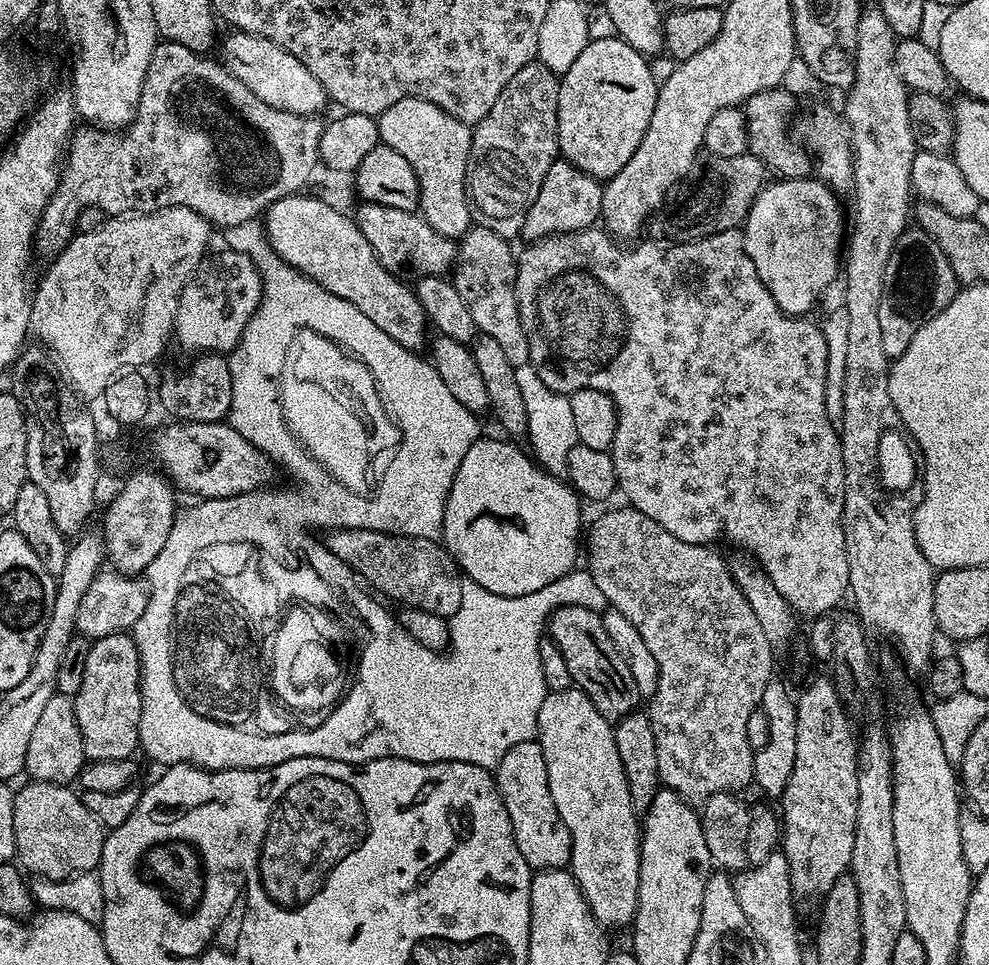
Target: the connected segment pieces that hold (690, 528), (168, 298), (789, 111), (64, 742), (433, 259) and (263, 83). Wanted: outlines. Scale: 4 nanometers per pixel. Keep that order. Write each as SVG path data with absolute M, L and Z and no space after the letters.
M593 226L583 228L581 232L564 232L560 236L548 236L544 240L537 240L529 243L527 245L528 249L524 253L519 253L516 261L516 301L518 302L518 314L522 318L522 330L526 330L528 363L538 374L538 378L542 378L542 382L546 382L546 386L550 390L571 394L578 391L579 388L593 388L594 390L605 392L613 400L613 404L616 407L617 426L610 451L619 491L622 496L624 492L625 498L628 499L625 501L631 507L638 509L642 514L646 514L646 518L654 518L654 522L658 522L658 526L662 526L662 530L674 534L674 538L678 538L682 542L711 545L716 542L712 540L720 540L725 536L734 547L745 548L749 552L745 553L755 563L759 564L762 570L766 570L770 582L774 582L774 587L778 589L778 594L782 594L782 598L786 598L786 602L797 617L804 618L804 616L808 616L807 618L815 618L827 616L833 611L831 608L839 606L840 599L843 596L847 597L849 595L850 562L846 558L846 534L844 533L846 470L842 462L842 446L840 445L840 434L837 425L832 424L826 414L827 346L826 340L823 338L821 325L816 322L811 324L808 318L804 316L787 316L778 306L778 302L774 302L774 298L770 298L770 290L766 290L766 286L762 286L762 278L758 278L758 270L754 270L754 262L750 262L750 254L746 254L744 233L740 228L722 230L718 234L710 234L706 238L698 238L681 244L669 244L665 241L651 238L645 239L645 241L645 244L636 244L633 248L623 248L620 245L623 243L617 242L607 231Z
M170 206L169 208L159 208L153 212L137 212L105 219L104 224L98 226L98 230L76 232L72 239L68 241L68 245L55 253L53 260L56 261L49 266L48 273L40 280L40 285L37 288L35 285L34 288L32 313L29 320L30 332L33 337L37 336L41 340L37 341L51 353L59 371L67 377L71 387L81 397L103 397L106 386L110 386L114 377L129 370L143 369L145 367L143 364L148 364L151 360L156 360L163 354L164 347L167 346L168 340L170 344L170 337L174 332L176 307L178 306L178 298L182 294L182 286L186 286L186 282L196 273L197 268L205 259L206 253L209 251L209 249L207 250L208 239L211 238L212 232L214 233L213 225L209 224L207 220L203 220L194 210L190 210L186 206Z
M784 86L767 88L744 101L742 107L746 118L748 152L759 158L777 177L785 180L803 180L813 175L814 160L808 149L797 143L790 131L798 107L796 108L795 98L786 89Z
M54 695L43 708L42 715L30 737L30 746L26 749L24 772L32 780L41 780L51 784L71 785L79 777L86 763L82 746L82 730L78 730L78 718L73 697Z
M367 202L354 212L356 225L370 242L370 250L378 256L378 262L394 276L419 278L421 276L443 276L456 263L457 241L451 236L438 234L434 226L424 221L416 212L394 210L394 206L382 206Z
M239 30L229 31L229 36L224 40L224 57L222 63L231 72L246 90L254 90L266 106L274 106L278 110L286 110L290 114L302 114L303 116L316 116L323 110L324 104L329 103L328 95L324 88L294 54L282 50L282 46L274 46L261 36L255 36L249 32Z

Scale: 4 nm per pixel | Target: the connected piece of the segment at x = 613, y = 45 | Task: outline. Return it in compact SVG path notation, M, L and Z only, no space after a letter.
M607 34L601 40L589 39L588 44L578 54L578 58L560 77L558 90L558 110L556 111L556 146L559 155L578 170L590 174L594 179L607 182L612 179L626 162L630 154L638 150L642 134L650 126L650 114L654 114L654 102L658 91L658 76L652 73L649 61L634 46L630 46L619 36Z

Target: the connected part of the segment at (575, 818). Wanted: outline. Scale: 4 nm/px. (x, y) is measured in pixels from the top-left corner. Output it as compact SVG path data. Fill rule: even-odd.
M578 687L549 692L538 710L536 734L546 758L546 774L550 778L550 798L570 830L572 862L570 871L578 882L597 924L605 929L631 925L636 917L638 902L638 874L640 873L640 834L638 813L630 802L630 786L622 770L622 758L618 758L618 746L614 746L613 725L594 708L594 702L586 698Z

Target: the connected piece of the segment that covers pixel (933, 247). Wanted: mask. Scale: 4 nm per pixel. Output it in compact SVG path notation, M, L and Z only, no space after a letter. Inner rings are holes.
M909 226L896 239L896 249L886 262L882 278L882 298L878 298L878 323L882 330L882 346L886 349L889 361L896 361L906 354L906 346L918 334L921 326L934 318L955 298L958 281L946 254L938 247L938 242L930 238L919 226Z

